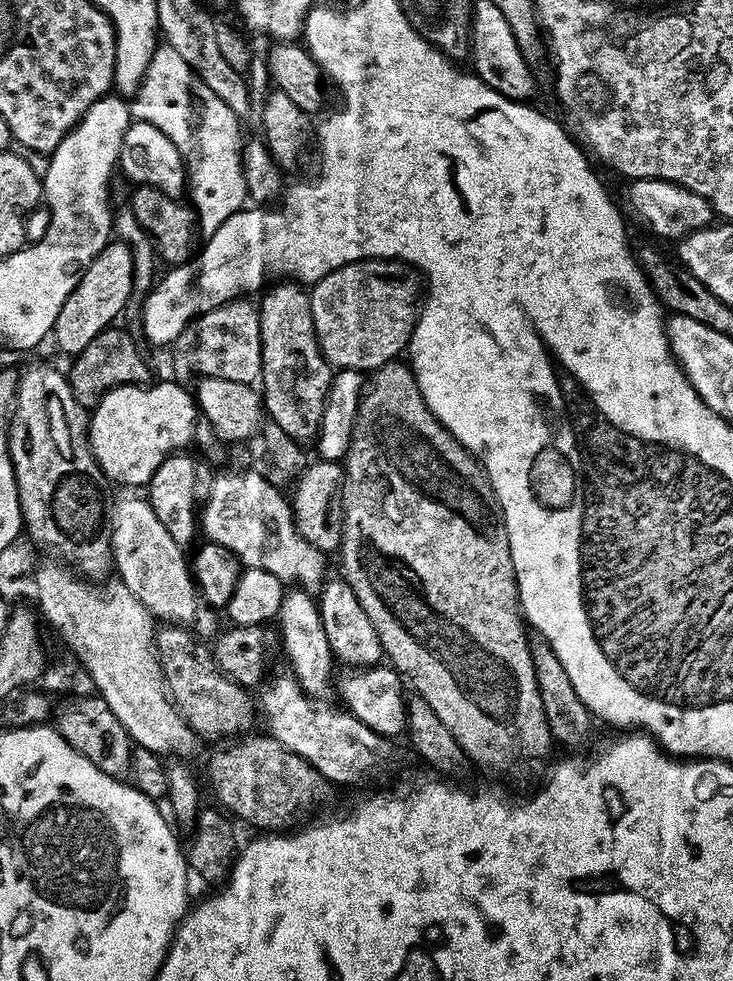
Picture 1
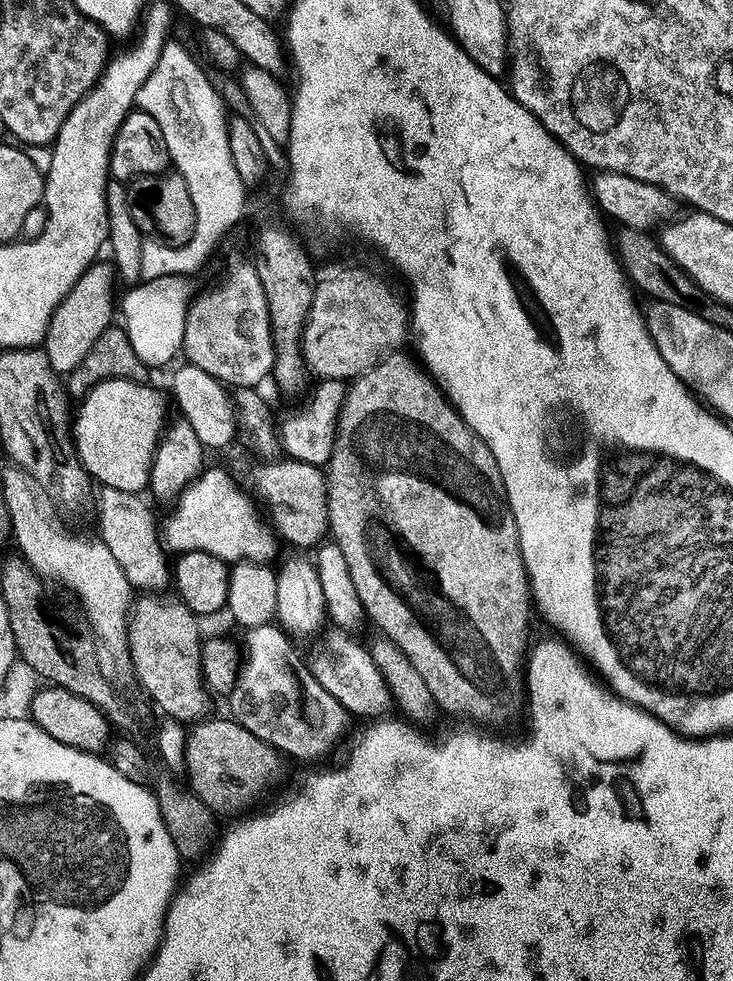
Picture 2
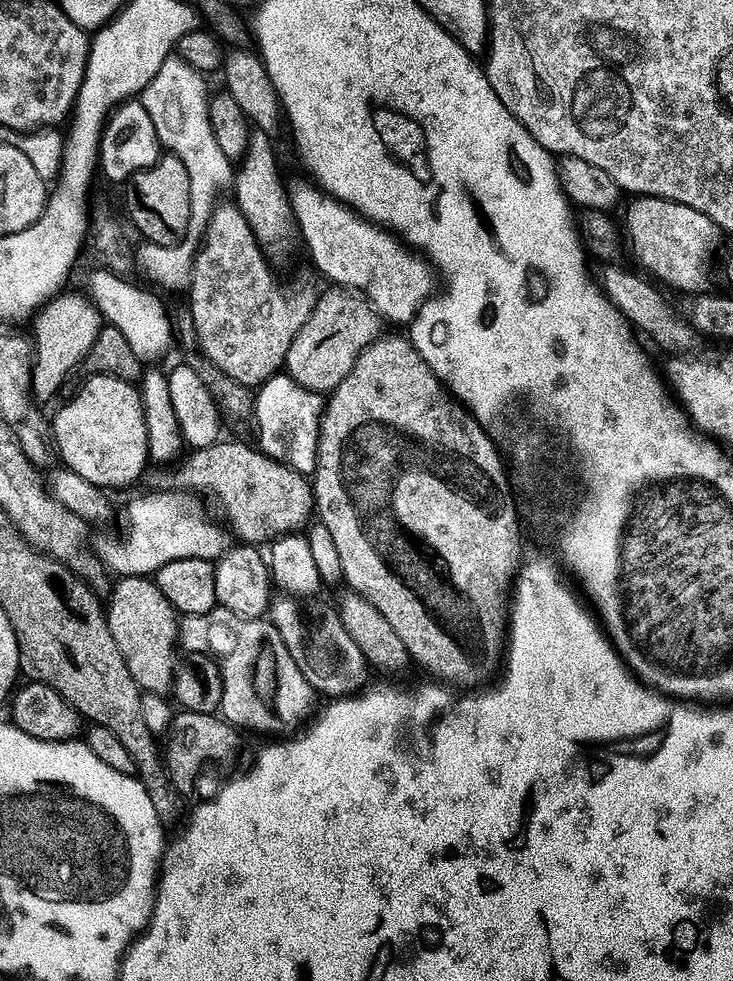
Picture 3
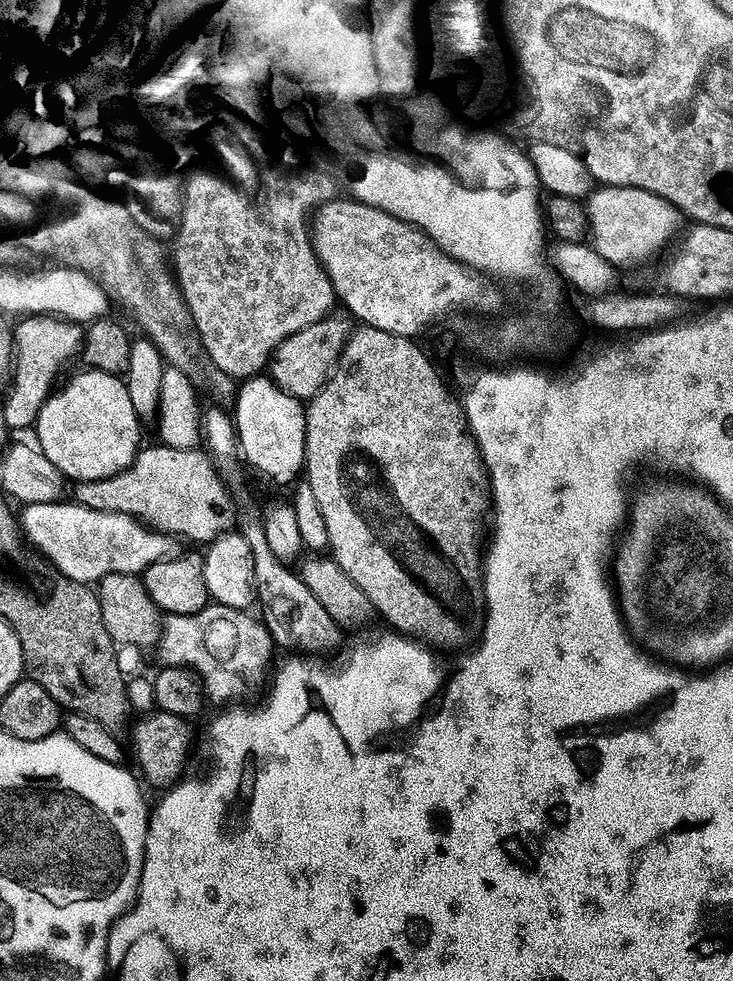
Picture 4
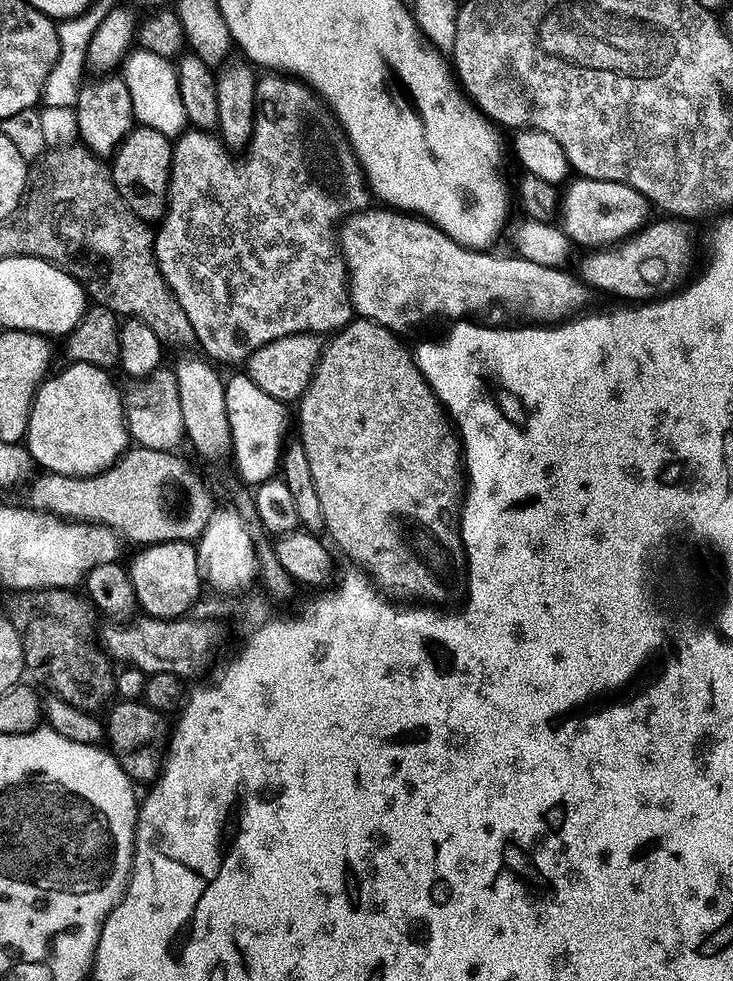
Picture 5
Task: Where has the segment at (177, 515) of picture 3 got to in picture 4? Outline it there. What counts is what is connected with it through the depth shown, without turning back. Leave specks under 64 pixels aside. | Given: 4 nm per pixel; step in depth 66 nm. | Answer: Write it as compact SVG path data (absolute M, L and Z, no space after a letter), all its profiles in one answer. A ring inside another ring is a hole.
M71 502L64 504L25 504L19 513L18 519L22 535L29 545L40 548L47 563L66 578L77 580L86 585L99 582L106 574L130 573L141 575L152 563L168 558L175 550L173 537L148 527L143 521L128 513L104 512L88 508L85 504Z

